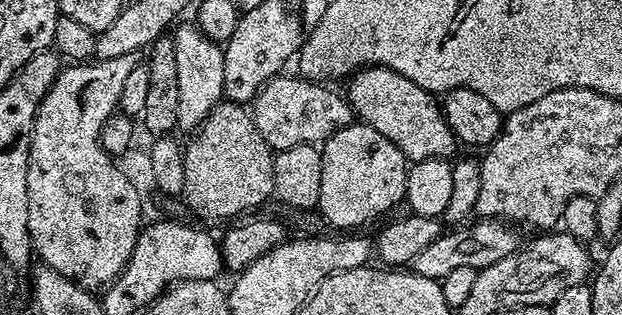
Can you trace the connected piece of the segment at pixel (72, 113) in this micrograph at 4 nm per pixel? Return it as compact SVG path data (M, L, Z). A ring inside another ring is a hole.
M135 54L120 58L74 62L63 67L36 114L28 162L28 230L41 263L62 272L84 289L102 290L119 276L132 258L138 233L144 227L138 188L117 168L115 157L100 146L100 130L118 108L128 74L140 63Z

